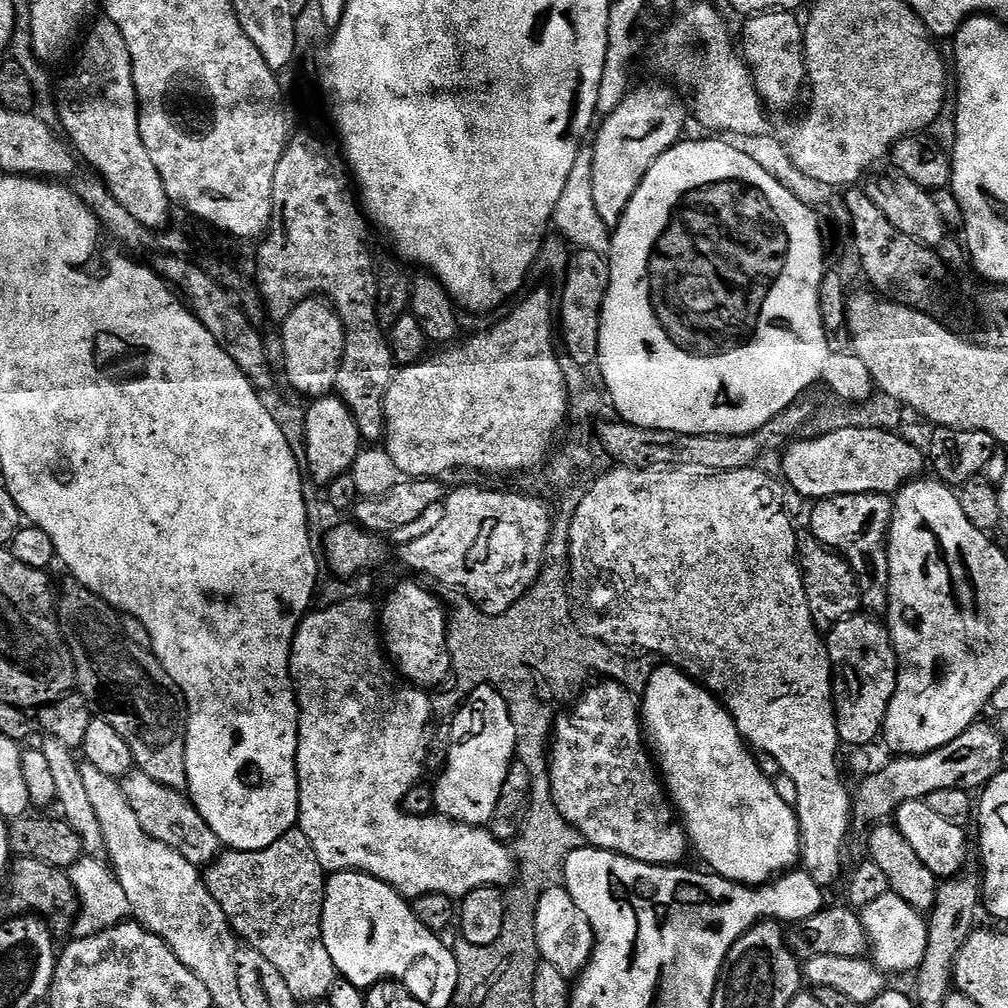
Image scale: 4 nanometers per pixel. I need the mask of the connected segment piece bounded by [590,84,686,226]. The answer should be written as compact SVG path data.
M652 84L637 92L629 91L621 104L613 107L604 121L599 121L600 129L599 124L595 129L596 141L592 140L590 144L593 150L594 203L599 217L609 226L620 221L653 162L663 152L679 144L685 135L685 105L681 97L671 87L668 88Z

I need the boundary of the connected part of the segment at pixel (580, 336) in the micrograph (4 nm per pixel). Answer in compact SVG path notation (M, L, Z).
M586 248L573 251L562 281L564 289L560 292L558 332L564 336L570 356L588 370L597 363L600 355L600 319L604 309L604 296L608 293L607 259Z

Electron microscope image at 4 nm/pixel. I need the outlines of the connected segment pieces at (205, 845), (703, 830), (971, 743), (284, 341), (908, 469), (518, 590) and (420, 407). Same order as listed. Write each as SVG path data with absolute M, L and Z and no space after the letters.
M133 770L123 777L121 788L134 807L146 834L160 842L166 842L168 846L178 850L182 858L197 866L207 866L220 855L220 839L216 837L214 830L210 830L210 826L206 826L206 818L198 814L198 810L183 791L166 787L139 770Z
M668 662L661 665L661 668L647 673L642 688L642 724L671 803L682 817L690 837L691 847L704 855L709 864L705 865L715 875L725 876L737 884L759 886L769 883L777 874L795 869L802 856L800 819L795 807L784 801L783 794L760 769L759 762L751 756L753 753L740 734L736 720L723 703L687 672L681 672Z
M977 722L946 746L924 755L896 756L880 771L863 777L852 801L852 832L865 835L871 826L889 819L908 800L927 799L942 789L962 788L969 792L983 789L1005 764L1005 737L995 725Z
M319 295L309 296L306 300L300 300L298 306L294 306L294 310L290 310L290 314L279 328L280 344L284 347L284 372L288 375L293 388L302 395L308 396L307 398L329 395L338 382L338 370L344 361L344 343L346 342L344 323L335 308L327 299Z
M844 429L812 439L797 439L783 449L783 479L791 491L793 488L808 502L846 494L895 494L909 480L919 477L924 468L923 450L900 435L899 431L886 429Z
M472 484L456 488L453 492L451 489L443 501L441 524L423 538L414 538L414 542L403 545L399 549L401 562L408 568L441 580L441 585L467 592L473 602L485 612L499 614L510 610L510 606L524 597L533 582L539 578L546 563L548 539L554 523L554 512L548 509L546 501L539 500L542 499L539 495L529 494L524 490L517 491L503 492L500 488L488 488L484 497L476 493Z
M536 290L525 304L520 304L505 320L500 320L489 332L480 332L469 340L461 339L443 350L436 350L433 356L430 354L420 358L414 364L403 365L393 375L390 382L390 390L386 394L386 447L390 458L398 462L398 470L408 478L444 478L447 472L455 468L477 468L480 472L493 472L496 476L504 476L507 472L517 474L543 465L550 456L552 443L560 432L560 427L569 419L568 392L566 378L562 374L559 358L556 356L554 342L554 312L549 309L550 298L546 291Z

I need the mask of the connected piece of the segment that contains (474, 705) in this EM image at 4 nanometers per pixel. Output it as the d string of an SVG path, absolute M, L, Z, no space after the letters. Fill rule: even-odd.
M493 687L475 688L465 700L451 721L456 745L449 750L444 773L436 780L435 811L464 824L484 826L496 815L502 782L506 782L506 774L518 756L514 722L502 694Z

